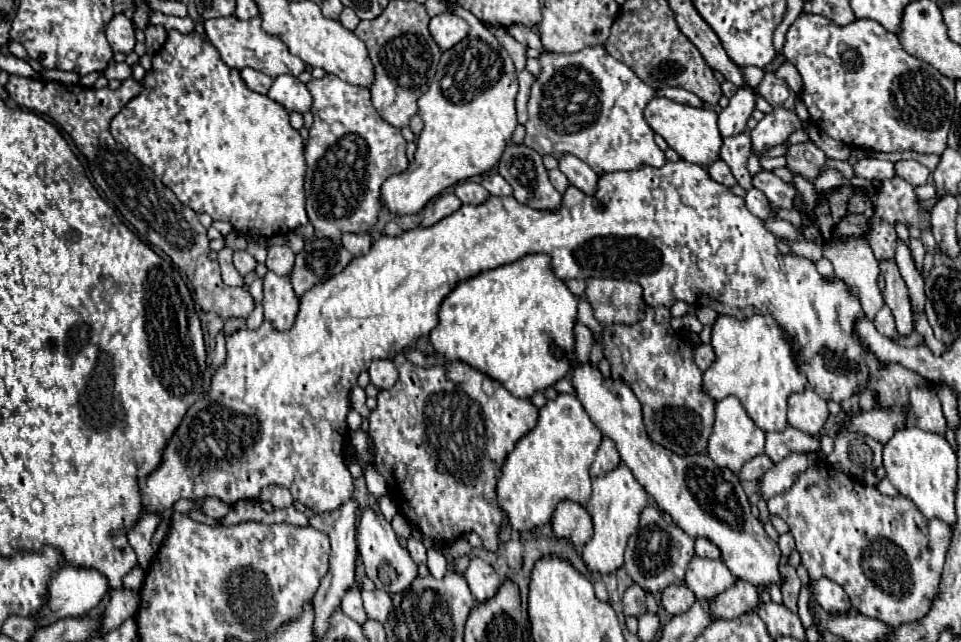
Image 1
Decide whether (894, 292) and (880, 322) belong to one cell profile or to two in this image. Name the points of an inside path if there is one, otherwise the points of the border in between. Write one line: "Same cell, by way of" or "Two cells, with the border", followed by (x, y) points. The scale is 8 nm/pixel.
Two cells, with the border (884, 304), (887, 304), (887, 306), (889, 306), (889, 308), (891, 308), (891, 310), (893, 311), (893, 316), (900, 337)

